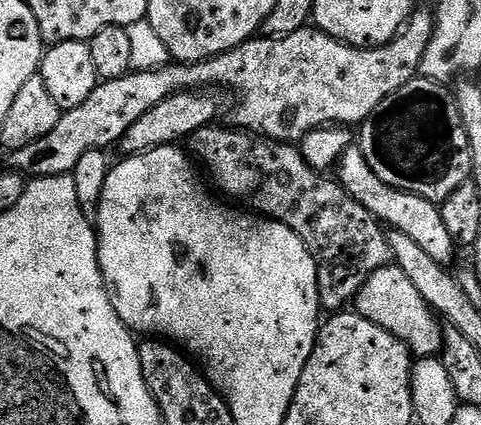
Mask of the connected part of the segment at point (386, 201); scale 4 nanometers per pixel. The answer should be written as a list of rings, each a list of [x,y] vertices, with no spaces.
[[[353,145],[344,150],[338,164],[339,171],[340,186],[346,189],[346,193],[350,193],[350,197],[354,197],[354,201],[358,201],[369,213],[375,215],[385,228],[406,233],[406,237],[410,237],[414,245],[422,245],[422,249],[426,249],[426,253],[430,253],[434,261],[451,264],[451,259],[458,254],[458,248],[446,230],[437,204],[426,201],[426,197],[418,197],[414,193],[406,193],[402,189],[386,185],[386,181],[382,181],[382,177],[378,177],[378,173],[370,169],[370,161],[366,161],[359,146]]]

